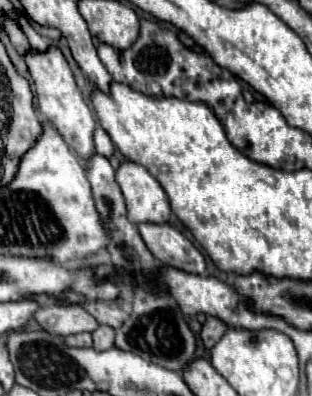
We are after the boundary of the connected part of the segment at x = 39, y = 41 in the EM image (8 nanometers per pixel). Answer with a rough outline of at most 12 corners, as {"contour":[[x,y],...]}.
{"contour":[[20,16],[20,26],[36,52],[48,52],[52,42]]}

